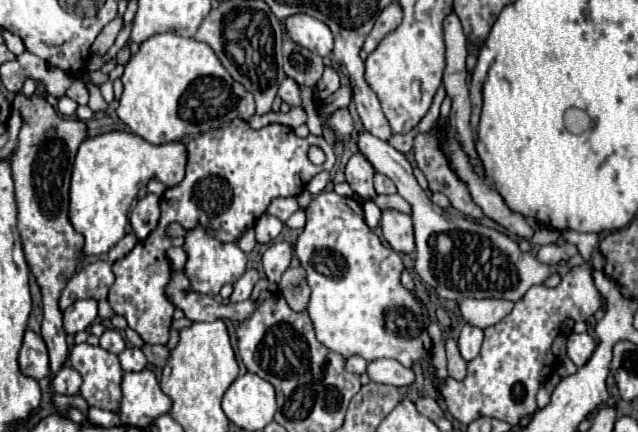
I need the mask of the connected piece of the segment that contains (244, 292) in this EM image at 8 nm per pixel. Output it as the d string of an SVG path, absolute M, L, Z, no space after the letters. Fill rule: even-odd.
M247 270L235 284L233 284L233 294L231 294L231 302L241 302L241 300L247 300L253 292L253 286L255 282L259 280L259 274L257 270Z

